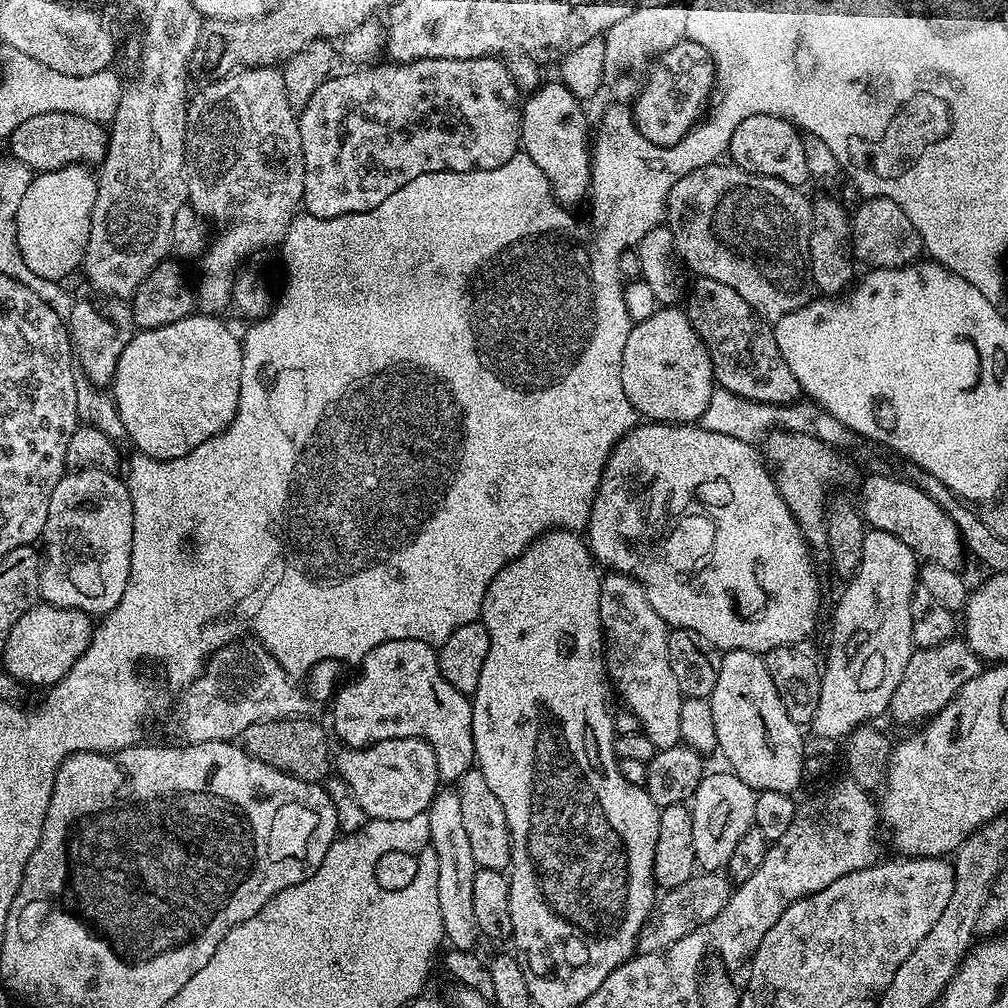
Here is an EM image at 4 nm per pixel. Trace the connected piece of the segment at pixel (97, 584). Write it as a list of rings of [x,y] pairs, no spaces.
[[[98,468],[76,470],[65,474],[58,482],[48,507],[48,521],[42,537],[42,564],[40,569],[40,595],[43,603],[59,608],[76,608],[89,614],[107,614],[114,611],[126,582],[130,578],[130,554],[134,514],[128,485],[119,475],[101,472]]]

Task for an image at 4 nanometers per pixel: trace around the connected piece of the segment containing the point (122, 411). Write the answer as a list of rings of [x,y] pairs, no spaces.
[[[193,314],[178,322],[170,322],[170,326],[146,328],[137,331],[133,335],[132,341],[126,346],[126,350],[122,350],[116,367],[116,379],[110,385],[110,396],[116,405],[116,413],[120,416],[125,437],[129,441],[132,439],[133,446],[138,450],[137,453],[151,456],[154,460],[182,458],[193,452],[198,446],[202,446],[202,442],[214,439],[218,433],[224,431],[232,423],[240,401],[240,383],[242,382],[242,350],[240,346],[242,340],[239,335],[235,336],[220,319],[221,317],[216,314]]]

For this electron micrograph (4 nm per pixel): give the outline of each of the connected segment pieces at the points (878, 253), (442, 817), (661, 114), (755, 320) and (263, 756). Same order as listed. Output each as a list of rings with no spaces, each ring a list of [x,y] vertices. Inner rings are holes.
[[[873,196],[863,201],[857,212],[851,213],[852,222],[852,255],[861,265],[874,268],[904,268],[915,264],[922,256],[922,241],[914,230],[910,218],[898,202],[881,196]]]
[[[444,786],[437,791],[427,810],[430,818],[430,847],[438,854],[438,878],[434,890],[438,894],[438,906],[442,910],[444,940],[452,948],[475,949],[478,933],[474,922],[474,874],[478,871],[474,854],[470,854],[470,838],[462,822],[462,802],[458,802],[455,787]]]
[[[680,41],[678,46],[661,53],[649,67],[633,103],[636,128],[654,145],[676,145],[709,111],[716,85],[716,66],[707,50],[692,41]]]
[[[705,276],[697,277],[689,287],[684,311],[688,321],[703,341],[712,363],[712,378],[719,387],[743,400],[753,400],[756,404],[788,406],[791,400],[801,399],[800,383],[790,374],[790,366],[782,358],[778,350],[778,342],[774,338],[773,327],[766,323],[750,307],[749,303],[736,290],[724,282],[715,281]]]
[[[264,720],[260,724],[252,724],[238,737],[244,751],[254,758],[266,762],[275,768],[281,768],[291,776],[297,776],[310,784],[327,781],[330,776],[330,752],[324,741],[324,728],[316,720]]]

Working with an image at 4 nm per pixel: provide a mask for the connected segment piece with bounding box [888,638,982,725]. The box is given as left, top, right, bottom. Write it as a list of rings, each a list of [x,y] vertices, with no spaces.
[[[953,638],[933,648],[916,648],[907,663],[905,676],[894,690],[888,712],[900,724],[927,722],[941,712],[954,697],[982,671],[982,661],[963,639]]]

